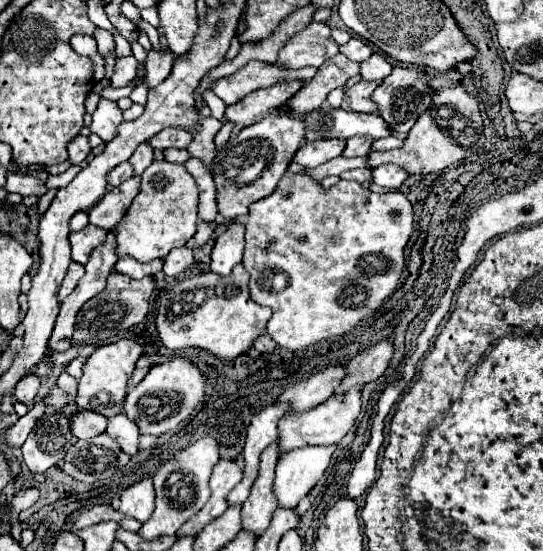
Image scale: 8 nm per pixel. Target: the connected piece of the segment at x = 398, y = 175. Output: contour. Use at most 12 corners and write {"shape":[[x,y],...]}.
{"shape":[[398,165],[372,169],[374,183],[398,189],[408,173]]}

